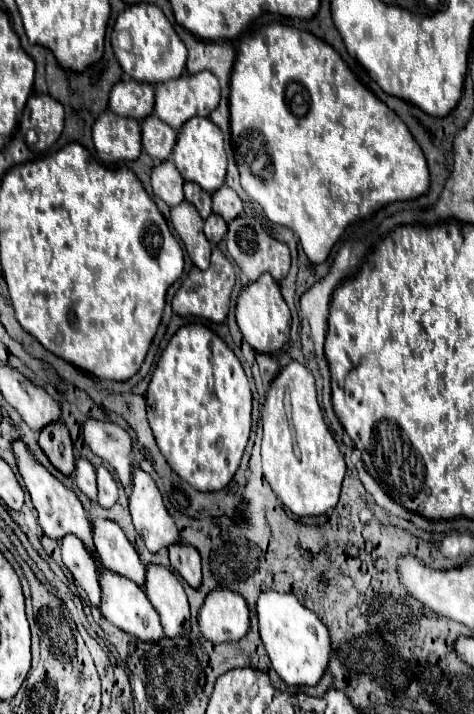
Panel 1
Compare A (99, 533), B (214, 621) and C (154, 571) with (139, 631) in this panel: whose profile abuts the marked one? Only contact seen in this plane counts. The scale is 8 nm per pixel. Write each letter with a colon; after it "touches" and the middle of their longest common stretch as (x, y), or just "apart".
A: touches (123, 576)
B: apart
C: touches (154, 609)

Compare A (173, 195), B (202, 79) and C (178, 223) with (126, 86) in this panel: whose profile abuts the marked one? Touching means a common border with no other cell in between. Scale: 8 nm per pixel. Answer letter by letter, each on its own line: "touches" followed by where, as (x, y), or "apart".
A: apart
B: touches (154, 98)
C: apart

